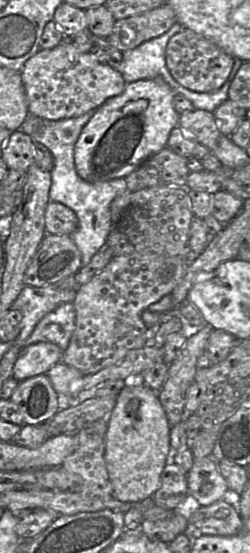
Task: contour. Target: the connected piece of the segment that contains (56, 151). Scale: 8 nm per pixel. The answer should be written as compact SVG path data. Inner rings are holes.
M89 111L79 117L62 120L45 120L42 128L30 135L32 141L37 141L46 146L53 155L53 169L51 170L51 186L49 190L50 201L59 202L72 209L78 218L78 226L69 236L81 253L81 266L89 264L91 258L101 247L106 246L106 239L110 233L113 222L111 219L110 205L112 201L127 193L124 178L109 181L89 183L77 173L74 163L74 147L82 129L93 116L94 111Z

